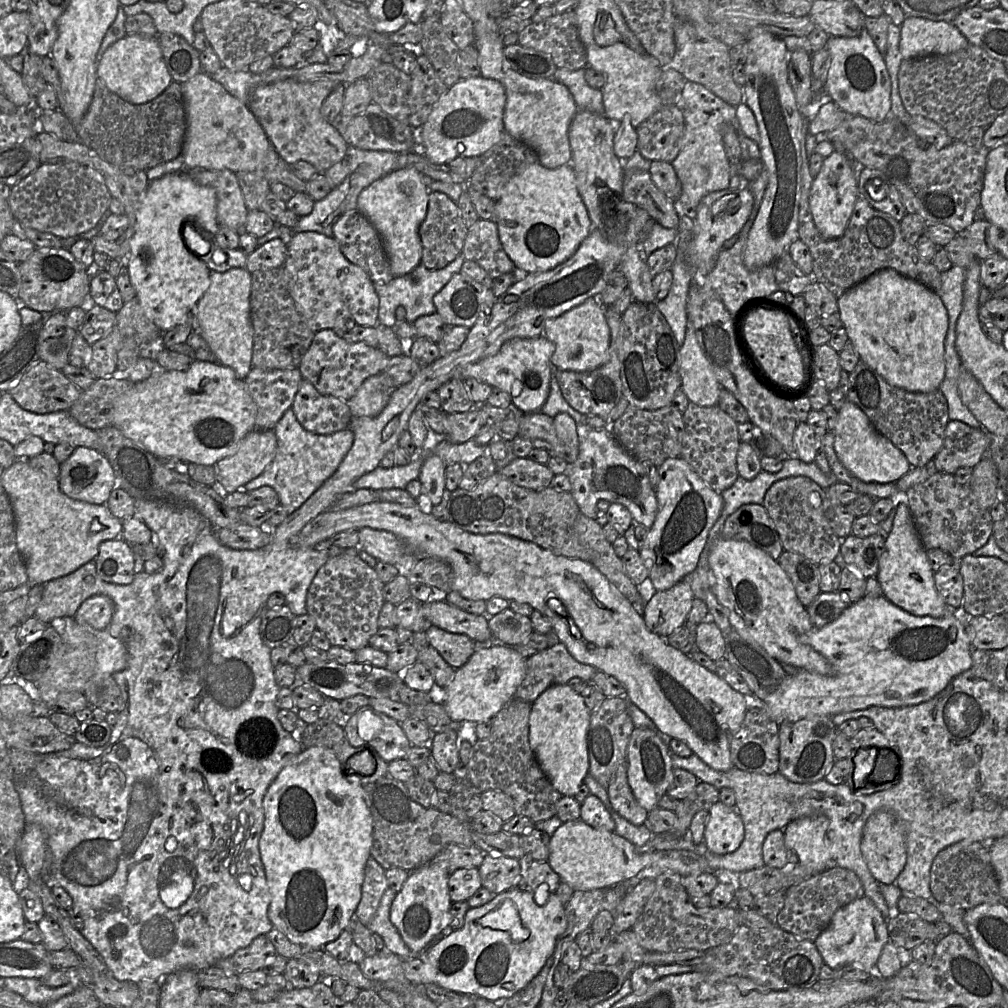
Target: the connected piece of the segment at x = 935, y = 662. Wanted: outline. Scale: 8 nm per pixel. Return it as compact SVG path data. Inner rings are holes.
M884 595L878 597L865 596L857 602L851 603L832 623L822 628L814 628L812 631L801 637L802 643L811 646L830 662L833 673L831 675L824 676L805 670L799 670L794 675L787 675L779 684L779 686L763 701L762 704L769 716L778 724L781 724L783 722L795 722L811 715L832 716L837 713L861 710L871 706L899 708L926 702L944 690L953 678L972 667L973 661L971 654L973 648L967 632L967 620L965 621L964 619L965 615L961 615L959 610L952 610L946 616L941 618L934 618L931 616L916 616L897 607Z

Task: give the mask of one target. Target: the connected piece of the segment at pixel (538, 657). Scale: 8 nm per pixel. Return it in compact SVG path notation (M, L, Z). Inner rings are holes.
M562 643L530 656L526 660L526 674L516 690L515 697L533 703L547 688L567 684L574 678L592 682L597 670L577 661Z

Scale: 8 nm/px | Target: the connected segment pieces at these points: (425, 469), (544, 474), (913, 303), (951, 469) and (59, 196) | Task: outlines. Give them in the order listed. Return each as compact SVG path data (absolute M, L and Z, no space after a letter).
M428 455L421 466L418 479L421 493L429 499L429 504L438 505L442 502L446 490L444 461L437 455Z
M518 457L498 472L515 485L532 490L550 487L554 477L546 464Z
M885 269L847 290L837 304L849 342L860 359L887 383L910 392L939 389L945 376L948 314L936 292L895 270Z
M950 420L944 443L933 458L937 472L954 474L959 468L973 468L989 452L989 434L964 422Z
M68 162L41 164L33 173L11 186L7 200L15 220L22 226L48 232L64 240L95 228L109 209L112 198L101 172Z

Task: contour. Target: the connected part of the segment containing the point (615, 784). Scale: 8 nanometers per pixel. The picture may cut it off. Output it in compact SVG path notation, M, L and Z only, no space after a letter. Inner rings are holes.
M627 763L618 767L606 791L612 807L621 817L637 826L645 823L649 812L639 805L628 784Z

